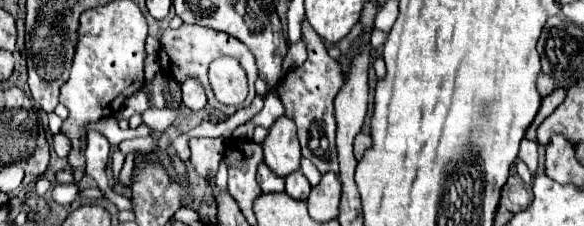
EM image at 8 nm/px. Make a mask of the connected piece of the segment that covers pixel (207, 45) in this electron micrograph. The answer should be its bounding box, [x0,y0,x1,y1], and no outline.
[160,24,258,116]

